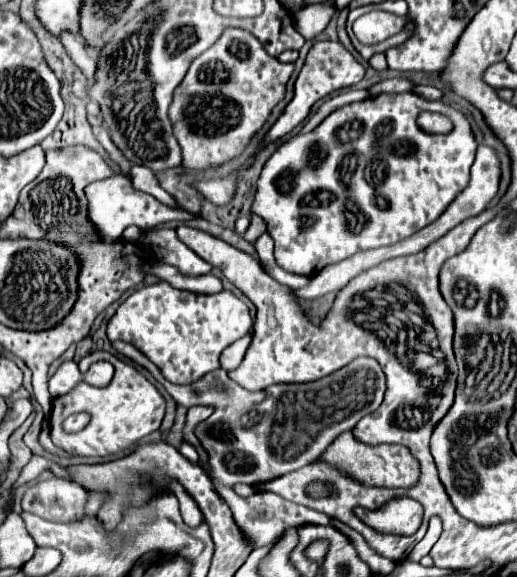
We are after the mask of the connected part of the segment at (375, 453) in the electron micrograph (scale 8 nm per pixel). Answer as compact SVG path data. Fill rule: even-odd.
M347 431L339 435L327 451L321 455L323 461L329 461L347 473L351 473L357 481L363 485L379 485L379 487L411 487L419 479L419 463L403 445L377 445L369 447L353 439L353 435Z

